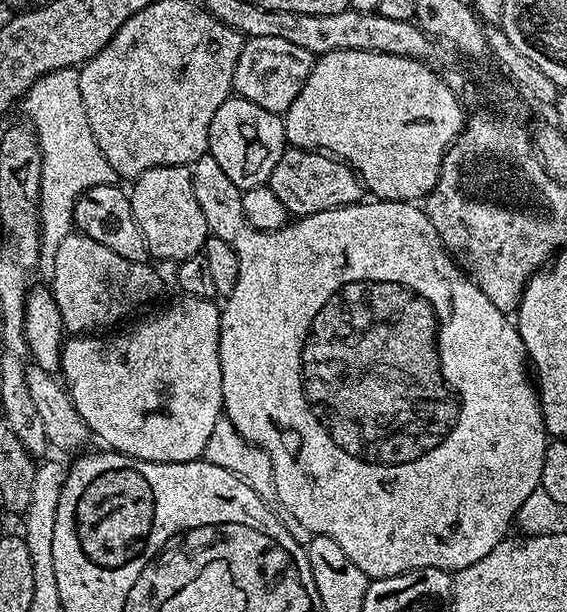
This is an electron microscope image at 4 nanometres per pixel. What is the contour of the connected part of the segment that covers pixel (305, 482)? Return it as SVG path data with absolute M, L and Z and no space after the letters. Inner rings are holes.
M206 152L190 168L194 183L194 195L198 198L198 207L202 207L202 215L206 215L206 223L211 236L230 243L230 247L234 247L234 251L238 255L238 283L234 283L234 291L230 291L230 295L223 302L220 311L220 362L222 363L224 413L230 419L230 423L234 423L234 427L238 427L238 435L242 435L249 443L257 445L258 448L266 451L266 455L270 455L274 467L276 501L279 504L284 504L285 510L283 509L283 512L289 517L298 519L298 523L302 523L302 527L306 527L315 536L334 539L338 543L338 547L342 547L342 551L346 551L346 555L350 555L350 559L354 559L354 563L358 563L358 567L362 567L362 571L370 579L402 575L406 571L414 571L422 567L438 567L439 569L455 571L470 567L470 563L478 563L478 559L486 559L486 555L490 555L490 551L494 551L494 547L498 547L498 543L509 536L516 520L518 507L522 507L522 502L530 496L530 491L540 488L542 463L550 444L548 430L544 427L544 416L540 410L538 389L530 376L528 353L524 350L520 333L510 320L509 314L494 307L494 303L490 303L490 299L486 299L486 295L482 295L479 287L452 260L452 255L445 249L438 231L434 231L434 223L430 223L427 212L419 204L406 201L364 199L355 205L343 205L337 209L312 213L308 217L296 217L289 220L288 224L281 229L262 231L254 228L246 219L240 198L242 191L234 183L230 183L230 179L226 179L222 167L218 167L218 159L214 159L211 153Z

